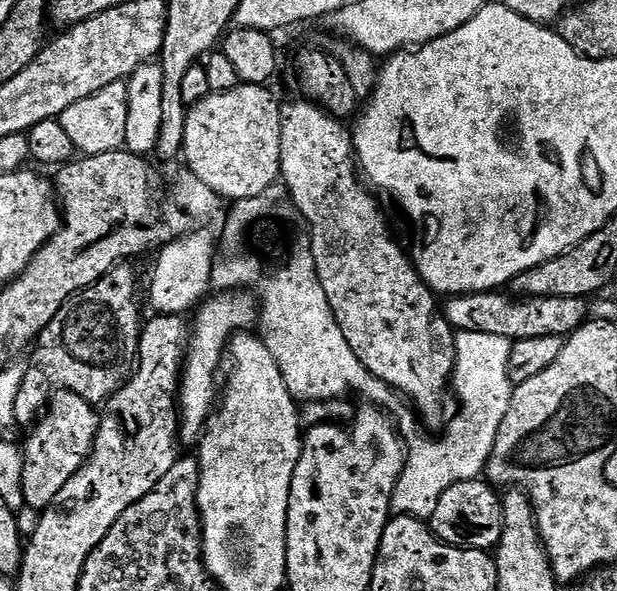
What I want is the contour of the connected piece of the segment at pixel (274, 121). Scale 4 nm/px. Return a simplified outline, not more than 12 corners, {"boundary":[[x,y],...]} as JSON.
{"boundary":[[239,83],[189,105],[185,167],[226,202],[279,183],[282,108]]}

